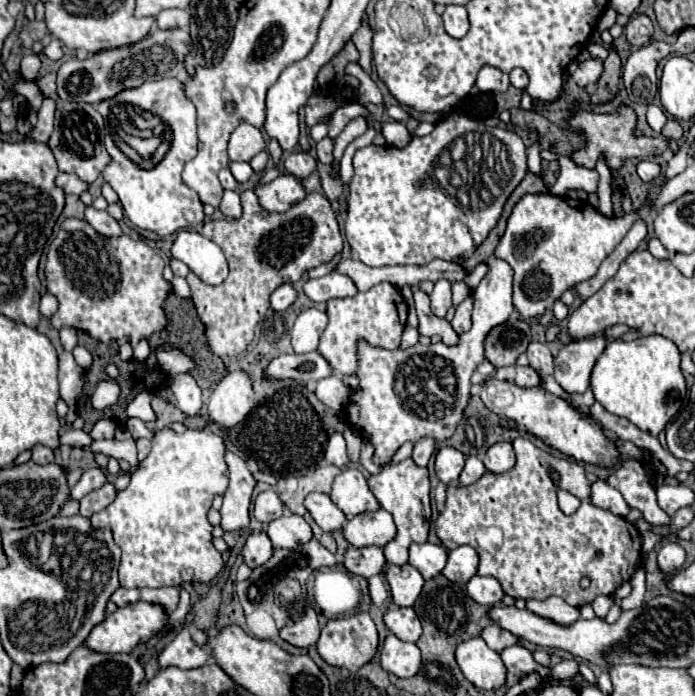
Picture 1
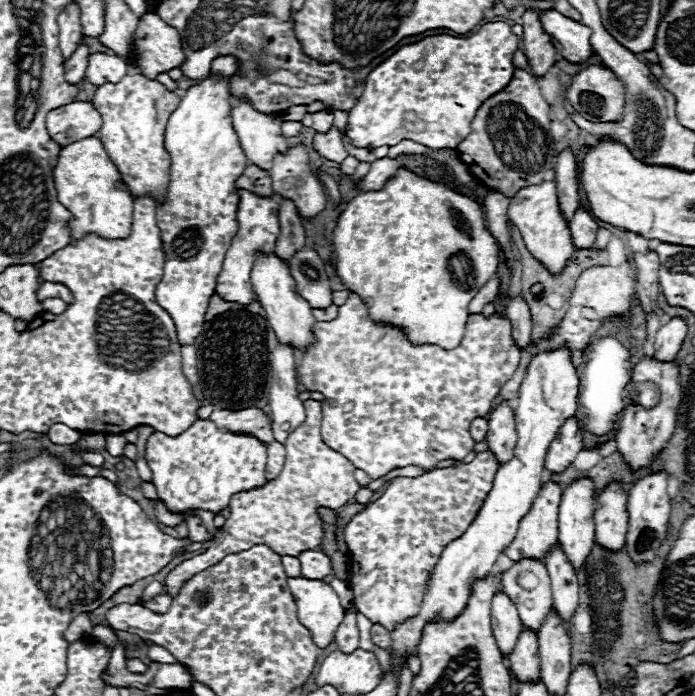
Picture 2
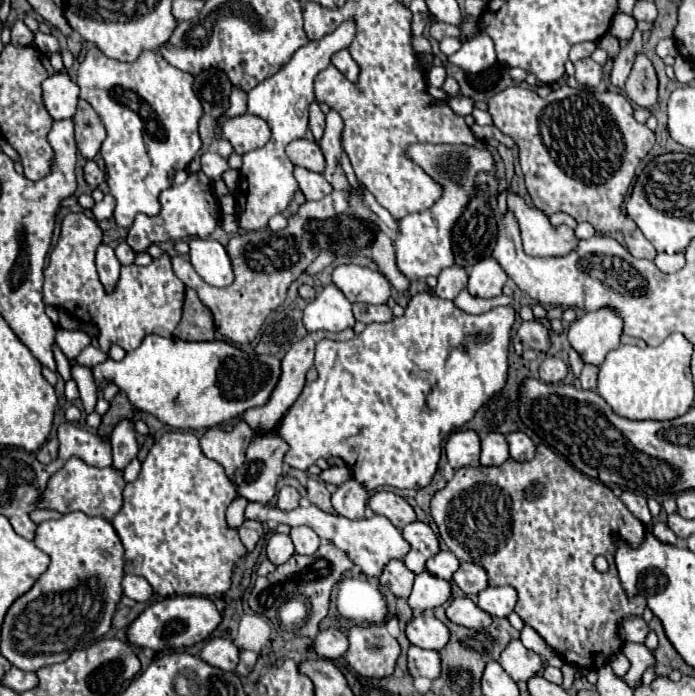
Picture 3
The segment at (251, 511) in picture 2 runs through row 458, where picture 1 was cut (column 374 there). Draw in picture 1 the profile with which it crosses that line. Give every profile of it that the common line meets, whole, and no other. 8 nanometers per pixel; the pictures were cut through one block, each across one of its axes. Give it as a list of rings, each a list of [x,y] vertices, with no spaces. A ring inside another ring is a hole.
[[[380,282],[372,286],[368,292],[358,292],[352,298],[328,300],[326,314],[328,314],[328,326],[320,338],[318,352],[332,364],[332,368],[338,374],[354,374],[360,340],[368,342],[370,346],[378,346],[386,350],[396,350],[400,346],[400,336],[406,326],[408,306],[396,286],[392,286],[390,282]]]

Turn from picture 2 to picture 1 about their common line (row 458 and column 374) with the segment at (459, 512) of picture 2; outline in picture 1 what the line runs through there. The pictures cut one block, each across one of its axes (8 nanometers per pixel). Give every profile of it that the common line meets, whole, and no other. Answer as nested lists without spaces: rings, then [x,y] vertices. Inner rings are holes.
[[[406,458],[402,462],[386,462],[382,466],[380,474],[372,474],[368,478],[370,492],[376,496],[380,506],[388,510],[394,516],[396,522],[396,538],[390,540],[382,550],[386,556],[386,562],[390,564],[406,564],[408,562],[408,546],[412,542],[426,542],[428,538],[428,526],[430,522],[424,516],[424,508],[430,508],[430,480],[428,480],[428,470],[416,466],[412,458]]]

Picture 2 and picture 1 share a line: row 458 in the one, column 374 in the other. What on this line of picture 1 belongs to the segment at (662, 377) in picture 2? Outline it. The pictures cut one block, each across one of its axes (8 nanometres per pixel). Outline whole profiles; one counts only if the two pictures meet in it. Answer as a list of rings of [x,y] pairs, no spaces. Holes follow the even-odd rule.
[[[356,612],[352,616],[342,616],[342,618],[328,620],[322,626],[322,632],[320,632],[320,638],[316,642],[316,648],[318,648],[318,654],[322,656],[322,660],[326,664],[336,666],[336,668],[358,670],[360,666],[370,662],[372,656],[376,654],[378,632],[376,632],[376,626],[374,626],[374,622],[372,622],[368,612]]]

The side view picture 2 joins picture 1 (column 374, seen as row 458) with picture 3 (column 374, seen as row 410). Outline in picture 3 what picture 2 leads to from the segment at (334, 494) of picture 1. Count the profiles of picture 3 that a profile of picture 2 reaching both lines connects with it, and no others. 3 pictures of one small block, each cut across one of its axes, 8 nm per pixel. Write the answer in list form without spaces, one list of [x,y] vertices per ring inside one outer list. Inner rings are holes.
[[[388,490],[374,492],[368,498],[368,508],[374,514],[386,516],[396,528],[404,528],[406,524],[410,524],[410,522],[416,520],[416,514],[410,508],[410,504],[402,496],[394,494],[394,492],[388,492]]]

